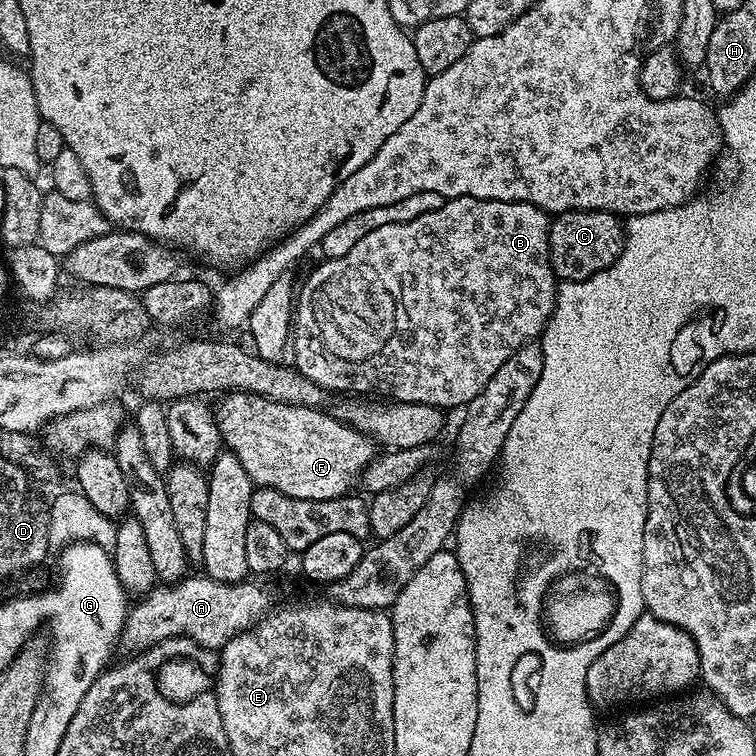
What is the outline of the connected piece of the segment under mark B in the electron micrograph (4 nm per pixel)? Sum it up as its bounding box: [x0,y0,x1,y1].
[290,196,558,410]

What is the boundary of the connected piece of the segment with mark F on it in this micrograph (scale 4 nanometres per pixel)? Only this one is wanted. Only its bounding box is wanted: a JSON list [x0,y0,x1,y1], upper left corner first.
[214,392,377,500]

